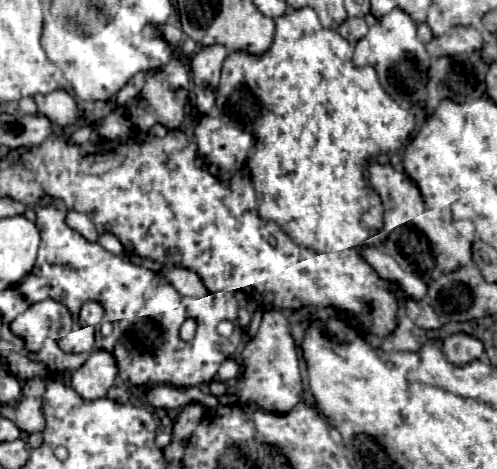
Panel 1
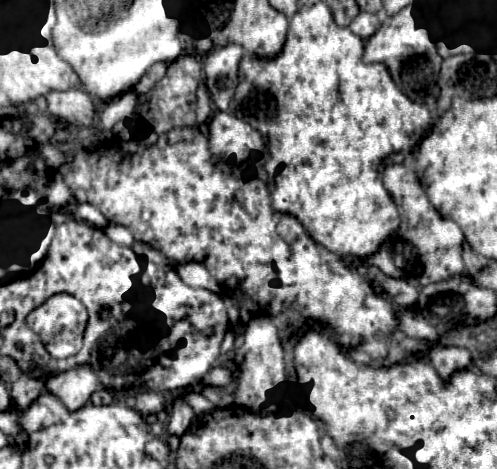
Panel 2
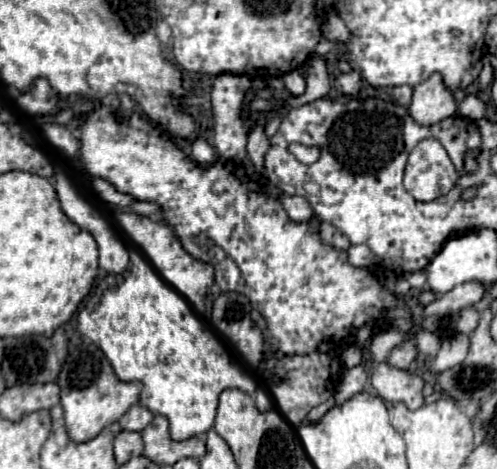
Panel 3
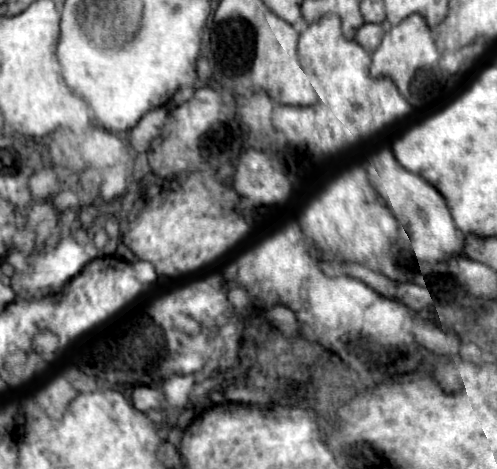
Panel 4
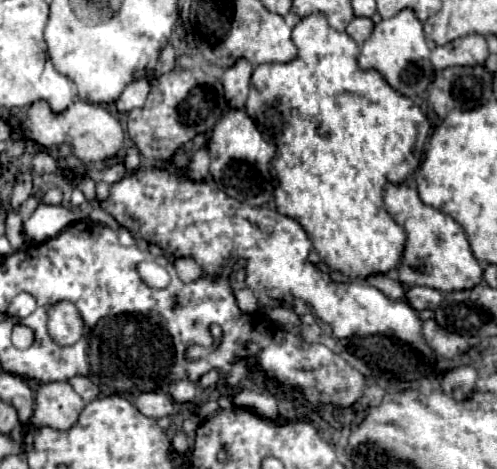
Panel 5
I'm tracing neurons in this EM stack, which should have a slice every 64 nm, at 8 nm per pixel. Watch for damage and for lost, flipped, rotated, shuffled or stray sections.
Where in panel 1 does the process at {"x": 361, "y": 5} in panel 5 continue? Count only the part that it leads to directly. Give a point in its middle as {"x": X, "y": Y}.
{"x": 358, "y": 4}

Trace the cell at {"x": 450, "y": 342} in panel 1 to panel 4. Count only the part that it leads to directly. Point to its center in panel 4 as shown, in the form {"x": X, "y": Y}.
{"x": 452, "y": 378}

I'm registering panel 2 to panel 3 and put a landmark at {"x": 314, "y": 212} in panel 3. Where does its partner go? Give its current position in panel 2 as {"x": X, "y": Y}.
{"x": 174, "y": 272}

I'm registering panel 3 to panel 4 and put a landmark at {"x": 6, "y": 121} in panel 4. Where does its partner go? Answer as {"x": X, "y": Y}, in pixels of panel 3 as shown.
{"x": 471, "y": 414}

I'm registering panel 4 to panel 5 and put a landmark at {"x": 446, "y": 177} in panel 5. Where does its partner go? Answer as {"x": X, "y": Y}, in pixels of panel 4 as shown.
{"x": 425, "y": 143}

